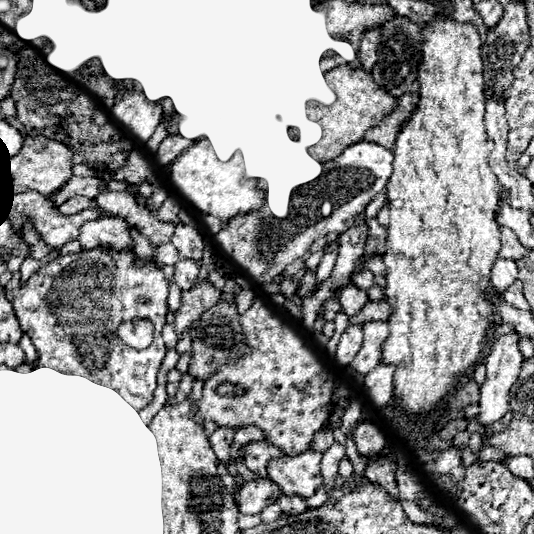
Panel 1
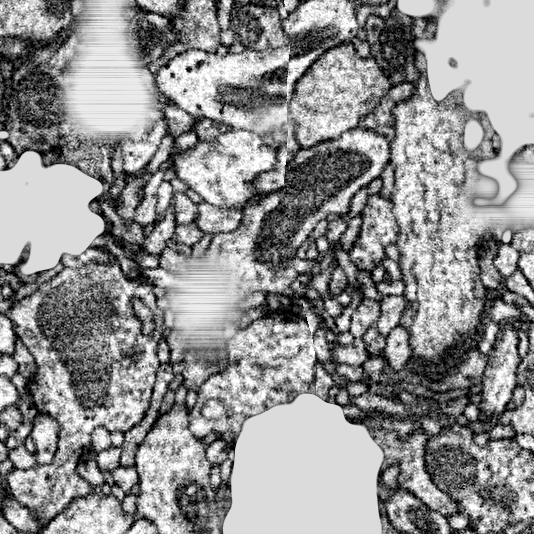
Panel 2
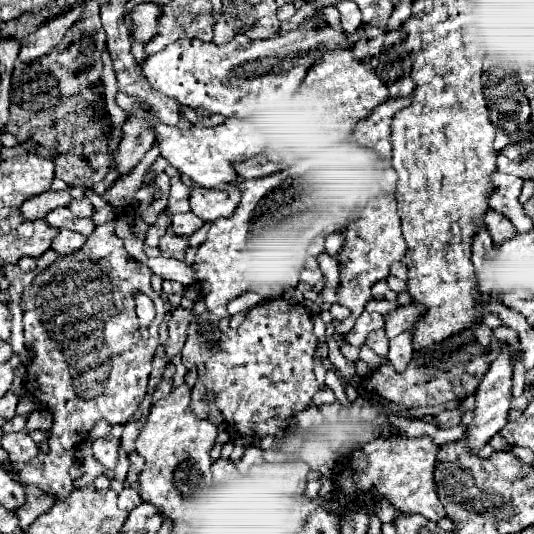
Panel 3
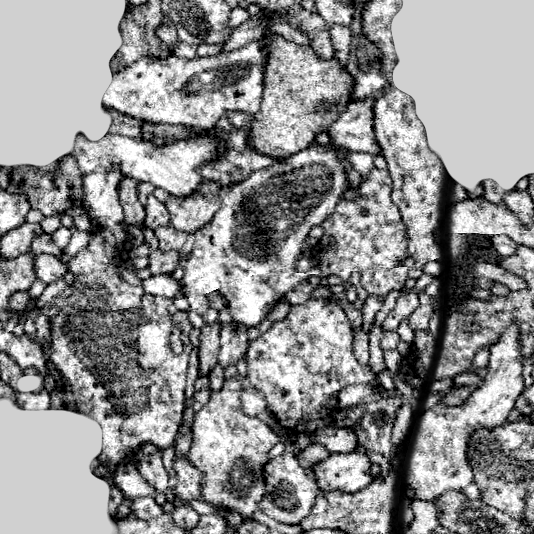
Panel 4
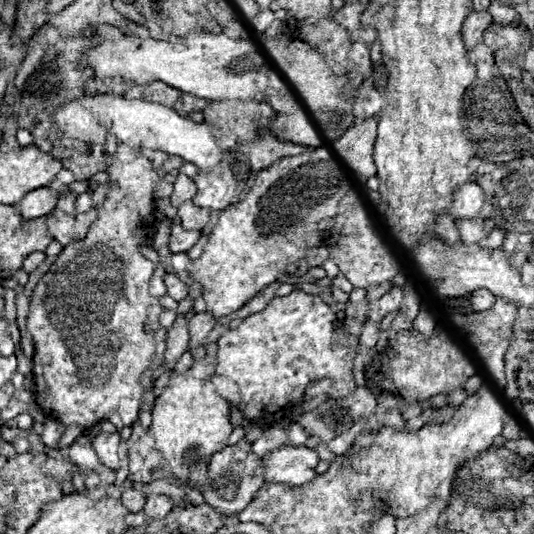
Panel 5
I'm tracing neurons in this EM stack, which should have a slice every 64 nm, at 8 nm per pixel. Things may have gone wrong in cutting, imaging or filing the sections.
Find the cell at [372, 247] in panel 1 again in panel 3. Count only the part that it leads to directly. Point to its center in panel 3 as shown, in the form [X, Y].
[373, 244]

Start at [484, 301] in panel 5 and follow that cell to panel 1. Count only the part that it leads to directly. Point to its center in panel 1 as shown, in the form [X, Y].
[505, 271]

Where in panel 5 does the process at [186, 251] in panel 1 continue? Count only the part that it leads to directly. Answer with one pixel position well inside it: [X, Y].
[181, 241]

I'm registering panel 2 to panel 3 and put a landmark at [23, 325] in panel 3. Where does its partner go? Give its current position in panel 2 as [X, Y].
[24, 336]

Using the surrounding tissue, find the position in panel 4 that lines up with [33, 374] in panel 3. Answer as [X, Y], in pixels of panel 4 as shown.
[70, 401]

